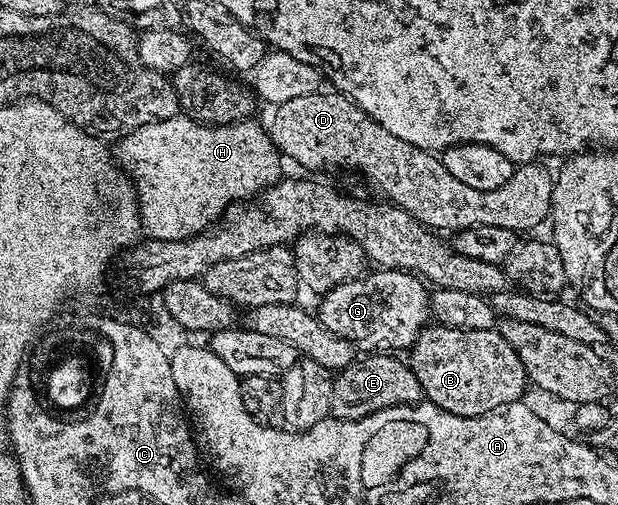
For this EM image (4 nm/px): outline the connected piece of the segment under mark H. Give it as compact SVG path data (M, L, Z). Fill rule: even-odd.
M180 117L151 124L146 134L161 151L161 155L153 159L150 152L144 151L143 130L124 136L124 155L136 162L127 164L126 171L135 186L136 200L140 202L140 226L149 240L170 242L194 238L213 226L229 206L251 200L280 181L284 173L282 157L267 130L254 122L249 119L231 125L213 126L199 123L191 117Z

